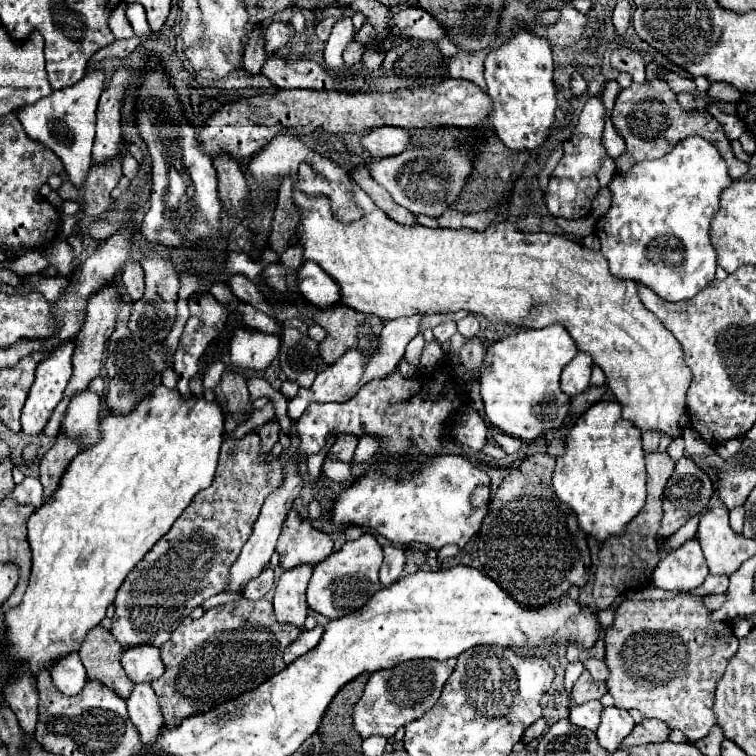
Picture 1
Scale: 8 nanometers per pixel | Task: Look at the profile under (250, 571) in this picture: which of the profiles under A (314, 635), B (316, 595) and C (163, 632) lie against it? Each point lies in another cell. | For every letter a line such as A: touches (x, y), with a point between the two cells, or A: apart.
A: apart
B: apart
C: touches (252, 529)

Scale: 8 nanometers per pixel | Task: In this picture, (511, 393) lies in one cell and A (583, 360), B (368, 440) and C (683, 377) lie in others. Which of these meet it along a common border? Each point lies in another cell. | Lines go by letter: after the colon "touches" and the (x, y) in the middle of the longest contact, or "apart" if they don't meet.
A: touches (561, 372)
B: apart
C: touches (553, 324)

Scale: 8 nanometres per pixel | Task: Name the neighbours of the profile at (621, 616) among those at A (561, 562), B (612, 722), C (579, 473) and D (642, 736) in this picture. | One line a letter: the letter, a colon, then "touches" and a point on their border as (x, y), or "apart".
A: apart
B: touches (621, 708)
C: apart
D: touches (660, 720)

